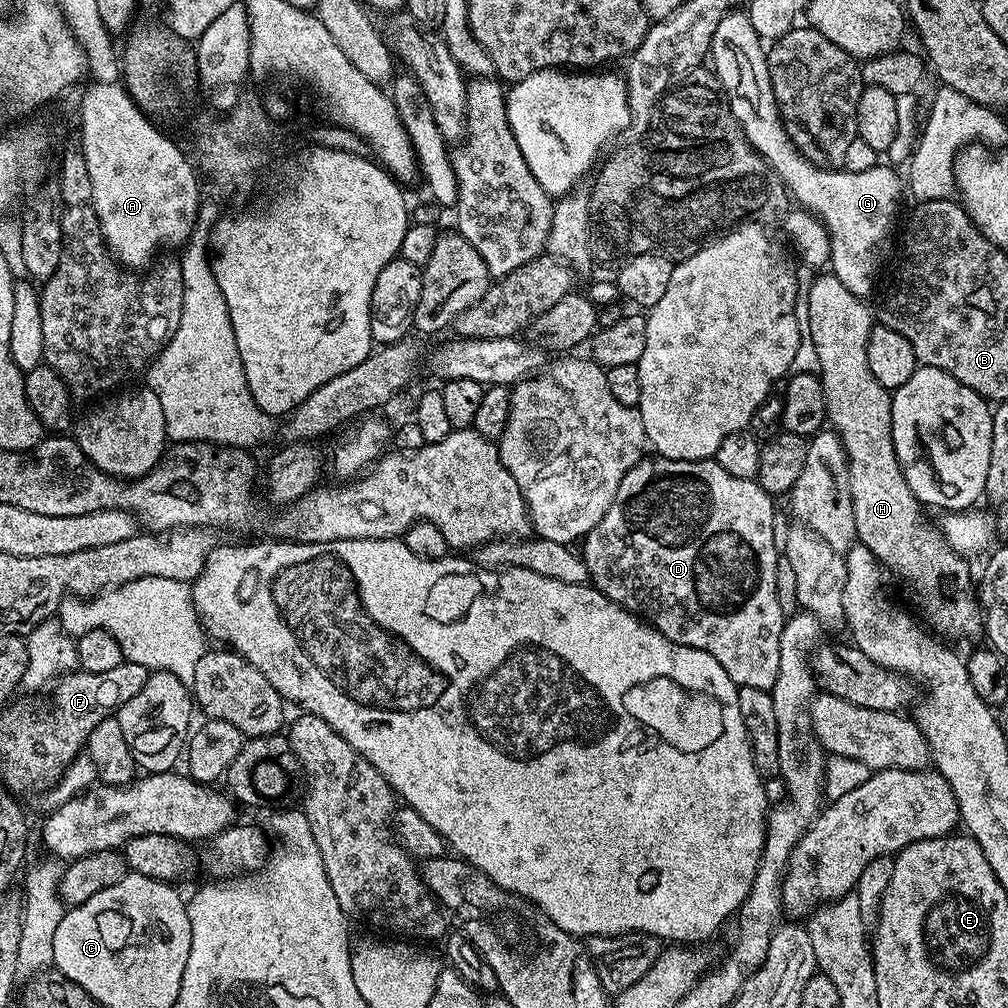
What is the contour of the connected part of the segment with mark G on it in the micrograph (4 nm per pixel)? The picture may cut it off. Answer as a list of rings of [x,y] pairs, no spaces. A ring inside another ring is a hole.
[[[729,10],[718,22],[718,28],[714,30],[710,49],[710,68],[711,71],[716,73],[716,83],[722,89],[728,110],[732,113],[732,118],[736,121],[740,131],[743,132],[745,140],[771,166],[772,171],[776,173],[778,179],[787,188],[789,197],[801,209],[812,213],[817,220],[824,224],[829,236],[831,275],[836,276],[838,282],[842,282],[842,286],[846,286],[846,290],[850,290],[850,294],[868,298],[868,295],[872,292],[872,287],[876,284],[876,275],[879,274],[880,267],[884,264],[884,252],[880,247],[891,238],[892,227],[896,224],[896,211],[900,208],[902,180],[901,177],[900,180],[896,177],[897,169],[887,163],[878,162],[870,170],[846,172],[835,168],[819,168],[800,155],[800,151],[796,149],[792,139],[788,137],[784,129],[784,121],[780,118],[780,111],[770,86],[770,70],[768,69],[766,48],[760,36],[750,24],[747,11]]]

